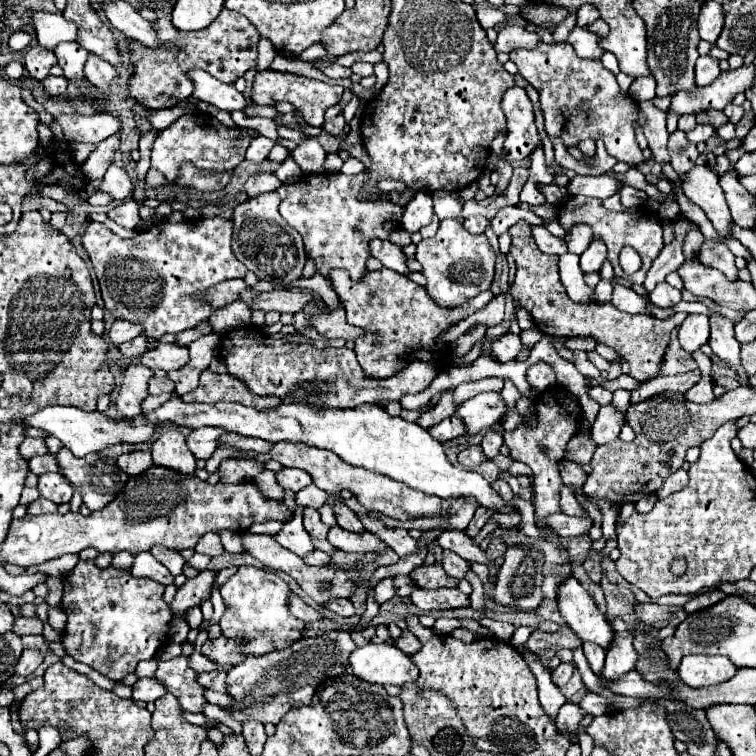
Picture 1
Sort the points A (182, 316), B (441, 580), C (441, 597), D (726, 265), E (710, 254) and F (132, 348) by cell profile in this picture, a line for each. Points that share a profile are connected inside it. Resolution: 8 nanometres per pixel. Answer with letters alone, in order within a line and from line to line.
A
B
C
D E
F

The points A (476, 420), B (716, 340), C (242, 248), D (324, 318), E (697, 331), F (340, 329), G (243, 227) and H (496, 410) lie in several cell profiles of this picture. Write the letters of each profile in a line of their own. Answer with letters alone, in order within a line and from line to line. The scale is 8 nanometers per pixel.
A H
B
C G
D F
E

